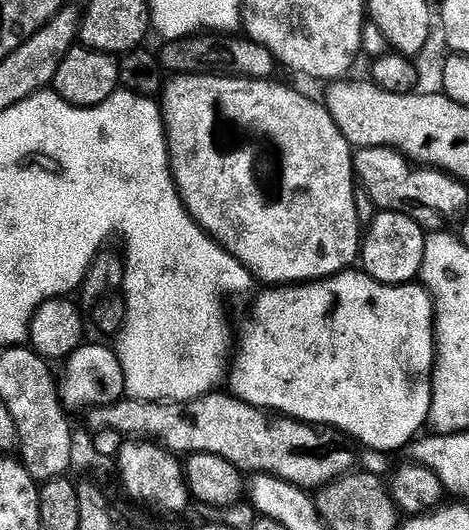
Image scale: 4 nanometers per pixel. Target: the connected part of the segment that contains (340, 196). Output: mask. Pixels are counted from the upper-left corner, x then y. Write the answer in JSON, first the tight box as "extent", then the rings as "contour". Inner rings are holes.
{"extent":[161,74,361,286],"contour":[[[175,74],[162,89],[161,115],[167,132],[169,167],[176,185],[182,189],[186,215],[230,256],[236,256],[258,283],[260,280],[267,284],[263,286],[294,286],[336,276],[360,259],[361,225],[355,205],[357,177],[353,146],[335,125],[330,111],[317,101],[275,83],[274,79],[247,80],[243,76]],[[273,212],[293,212],[293,234],[287,240],[283,236],[279,240],[279,234],[263,234],[261,220],[269,222]]]}

